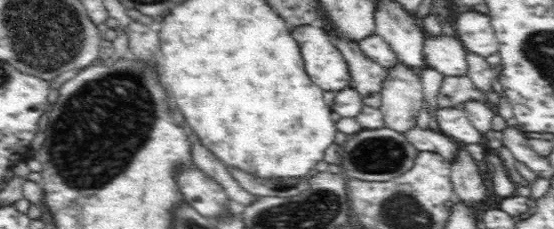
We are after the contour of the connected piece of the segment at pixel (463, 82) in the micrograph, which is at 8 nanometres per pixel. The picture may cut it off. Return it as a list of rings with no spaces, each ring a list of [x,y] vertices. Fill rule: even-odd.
[[[448,76],[443,78],[443,84],[437,96],[437,108],[451,108],[457,104],[476,100],[487,104],[487,98],[473,84],[468,76]]]

